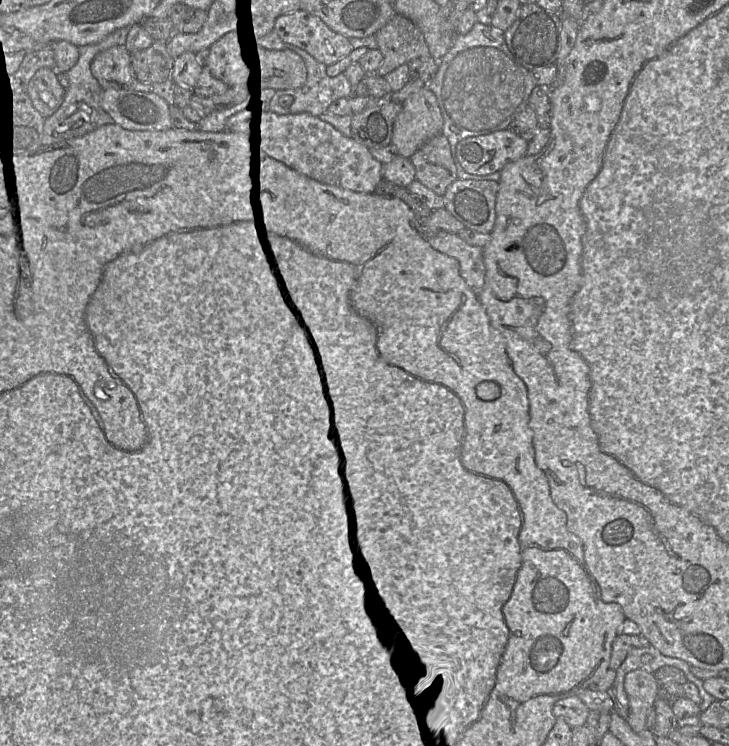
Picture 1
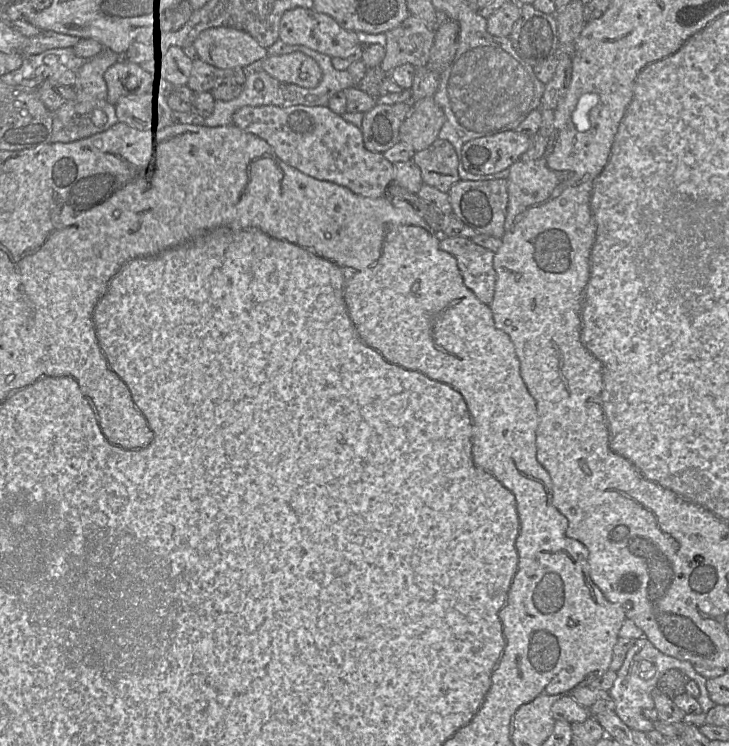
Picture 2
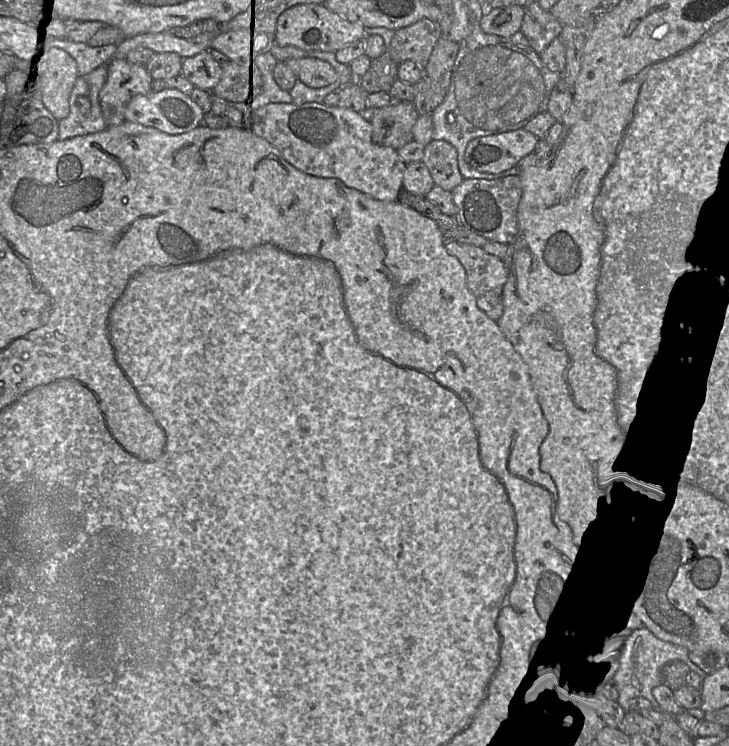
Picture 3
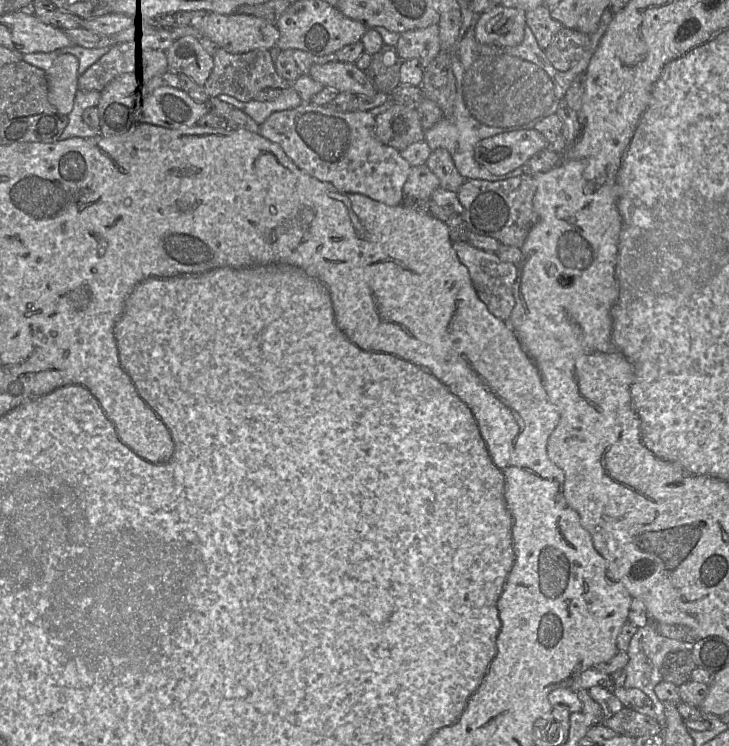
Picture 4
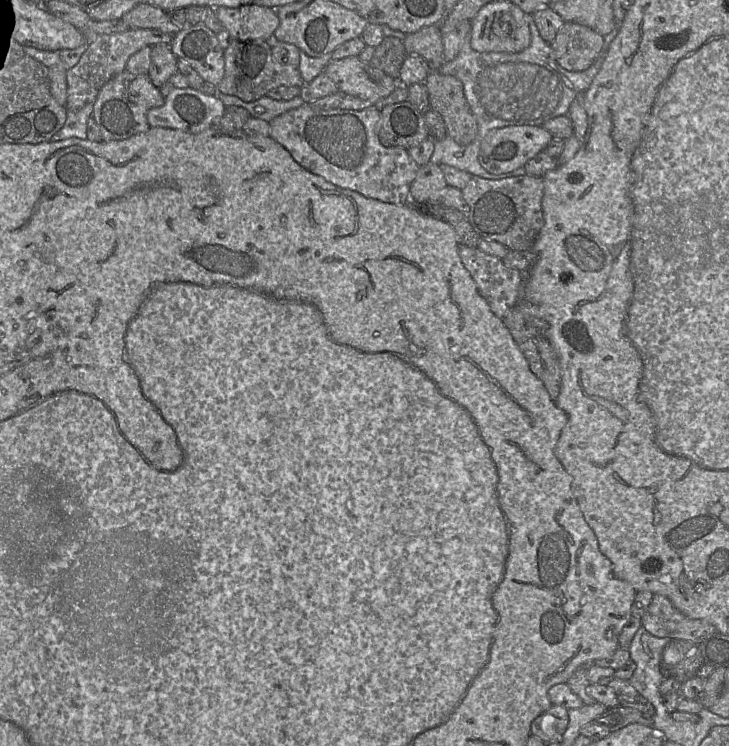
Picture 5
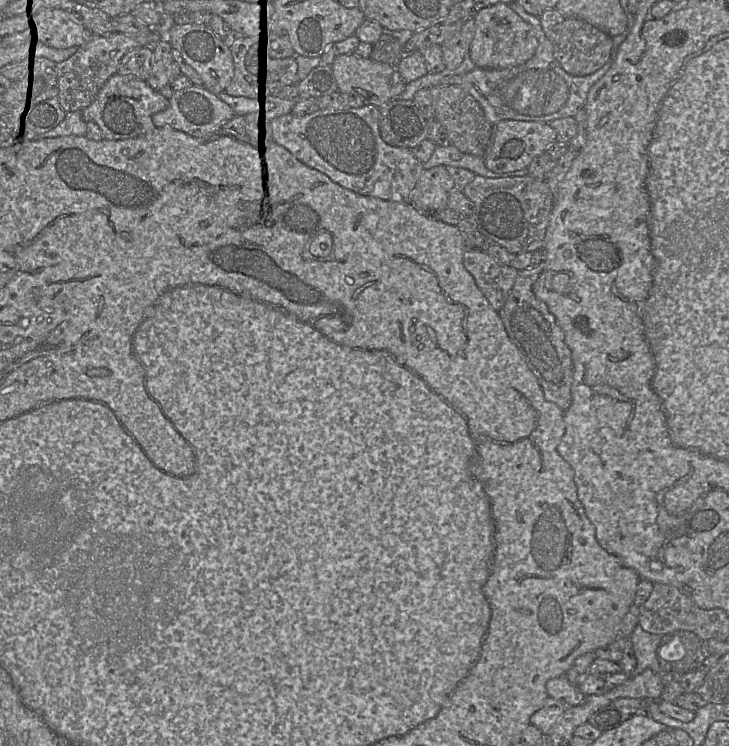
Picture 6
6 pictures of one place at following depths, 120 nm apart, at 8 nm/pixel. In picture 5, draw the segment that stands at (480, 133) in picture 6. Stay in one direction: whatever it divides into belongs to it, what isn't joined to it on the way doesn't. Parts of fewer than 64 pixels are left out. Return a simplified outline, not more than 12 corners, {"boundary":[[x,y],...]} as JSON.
{"boundary":[[431,71],[430,109],[447,135],[470,144],[478,125],[454,76]]}

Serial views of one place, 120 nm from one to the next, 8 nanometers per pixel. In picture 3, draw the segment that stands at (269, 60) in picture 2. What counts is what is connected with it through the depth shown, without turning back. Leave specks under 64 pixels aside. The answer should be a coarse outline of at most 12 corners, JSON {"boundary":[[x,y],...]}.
{"boundary":[[314,57],[283,61],[310,88],[337,81],[326,61]]}

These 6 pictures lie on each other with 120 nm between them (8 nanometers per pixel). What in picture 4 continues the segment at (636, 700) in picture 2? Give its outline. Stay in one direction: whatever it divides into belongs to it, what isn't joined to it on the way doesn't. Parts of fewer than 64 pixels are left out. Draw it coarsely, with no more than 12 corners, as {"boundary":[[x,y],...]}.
{"boundary":[[638,628],[627,650],[624,687],[650,698],[661,730],[663,702],[654,691],[668,653],[689,645]]}

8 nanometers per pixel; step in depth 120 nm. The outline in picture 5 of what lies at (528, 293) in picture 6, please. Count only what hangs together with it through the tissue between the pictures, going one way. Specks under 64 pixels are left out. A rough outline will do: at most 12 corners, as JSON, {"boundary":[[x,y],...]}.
{"boundary":[[518,306],[502,320],[555,402],[561,369],[542,322]]}

